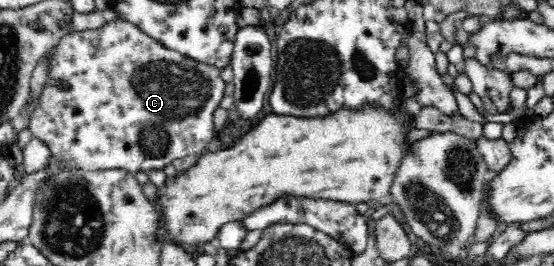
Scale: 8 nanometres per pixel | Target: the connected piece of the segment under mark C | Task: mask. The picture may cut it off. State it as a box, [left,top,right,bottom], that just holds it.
[28,20,226,174]

